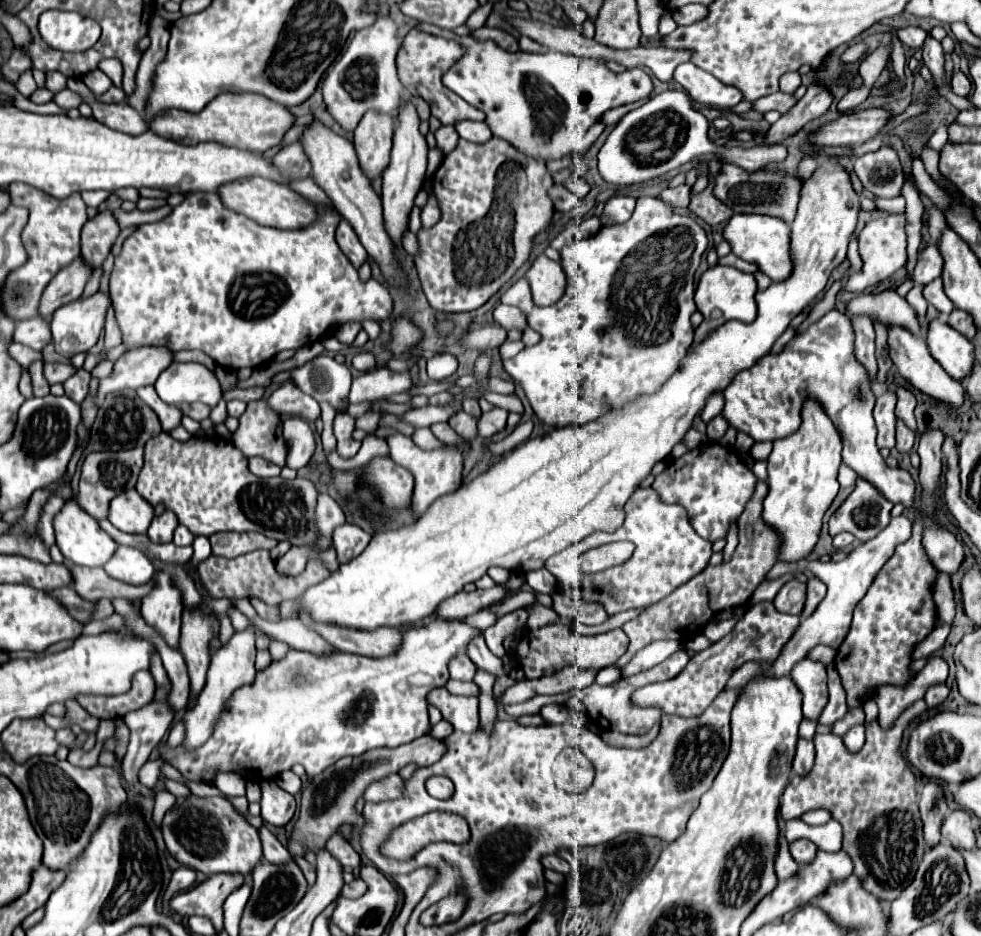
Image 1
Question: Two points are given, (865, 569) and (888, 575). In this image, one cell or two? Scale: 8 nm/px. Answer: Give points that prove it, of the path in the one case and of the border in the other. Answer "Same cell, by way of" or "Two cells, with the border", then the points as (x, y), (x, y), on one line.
Two cells, with the border (852, 622), (852, 615), (859, 600), (867, 593), (875, 576), (885, 565), (885, 562), (893, 556), (897, 546), (900, 546), (910, 538), (912, 526)

